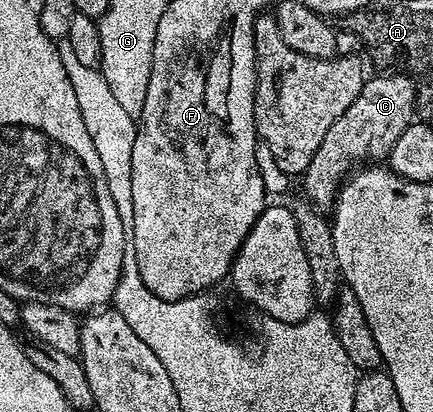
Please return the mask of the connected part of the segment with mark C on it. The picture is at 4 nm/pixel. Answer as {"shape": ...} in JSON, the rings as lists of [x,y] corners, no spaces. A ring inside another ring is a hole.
{"shape":[[[404,73],[377,74],[381,75],[374,79],[373,76],[366,78],[359,97],[355,97],[347,113],[343,113],[343,117],[339,117],[339,121],[335,121],[335,125],[327,129],[319,149],[315,149],[315,157],[311,157],[311,165],[307,165],[303,176],[304,198],[318,209],[329,209],[336,204],[337,192],[354,169],[374,161],[388,160],[403,129],[407,129],[414,122],[417,89],[413,80]]]}

